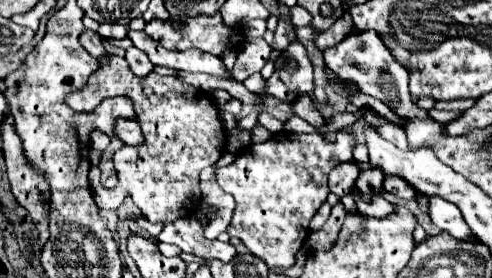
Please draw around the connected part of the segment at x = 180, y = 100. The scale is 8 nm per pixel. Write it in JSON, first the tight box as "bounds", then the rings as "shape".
{"bounds":[89,53,227,225],"shape":[[[107,53],[99,59],[99,67],[91,75],[89,87],[93,93],[97,93],[97,97],[121,97],[121,95],[129,97],[133,101],[133,109],[137,111],[137,121],[139,121],[139,127],[141,127],[141,133],[145,139],[141,145],[121,147],[115,151],[113,163],[115,163],[115,171],[117,171],[118,184],[107,192],[102,192],[102,187],[93,189],[93,198],[97,206],[100,209],[116,210],[122,205],[124,198],[129,196],[133,197],[135,203],[145,203],[145,205],[137,205],[137,207],[141,207],[141,213],[151,223],[169,225],[169,223],[177,221],[179,217],[193,217],[201,205],[199,173],[201,173],[201,169],[217,163],[217,159],[221,157],[221,151],[225,147],[225,141],[227,141],[227,135],[219,121],[219,111],[213,105],[211,97],[205,91],[195,89],[195,87],[179,81],[173,75],[161,77],[157,73],[149,73],[147,77],[137,77],[129,69],[127,61],[113,53]]]}

